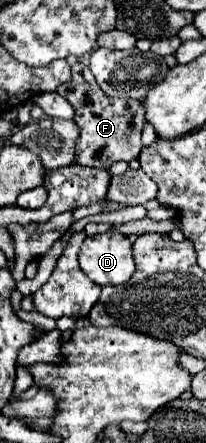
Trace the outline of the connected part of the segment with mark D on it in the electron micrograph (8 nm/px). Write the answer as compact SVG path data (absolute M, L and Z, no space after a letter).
M118 230L88 236L80 246L80 268L98 286L126 284L134 274L132 242Z

